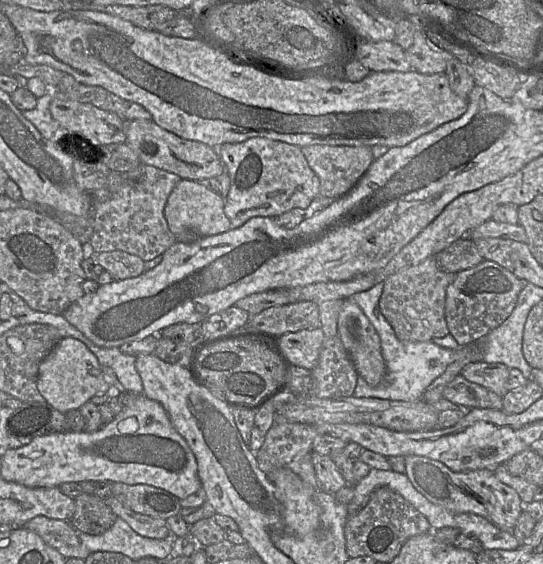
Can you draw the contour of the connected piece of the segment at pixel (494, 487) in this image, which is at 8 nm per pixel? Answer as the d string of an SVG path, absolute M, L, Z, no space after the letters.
M418 455L404 457L405 474L415 489L426 499L453 513L473 513L484 517L502 531L513 533L524 510L518 493L497 479L494 472L478 469L454 472L443 463Z

